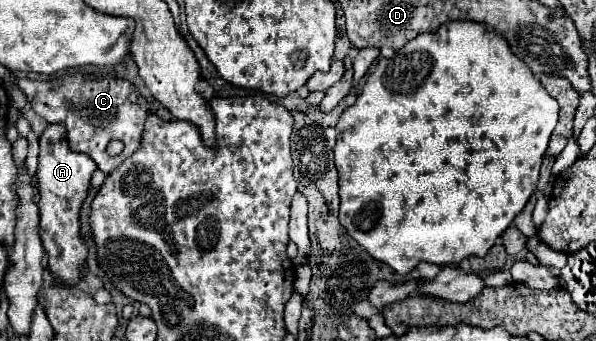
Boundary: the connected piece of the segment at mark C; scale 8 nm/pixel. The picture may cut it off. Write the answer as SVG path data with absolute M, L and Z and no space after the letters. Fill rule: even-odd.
M20 77L18 87L28 97L28 103L40 117L44 117L48 123L64 123L68 129L66 139L70 149L90 155L98 169L106 175L116 169L116 165L120 165L126 157L130 157L136 147L140 147L140 135L148 117L148 101L140 97L134 91L134 85L126 79L58 77L50 81L34 81L28 77ZM112 139L124 143L124 151L116 157L110 157L106 153L106 145Z

